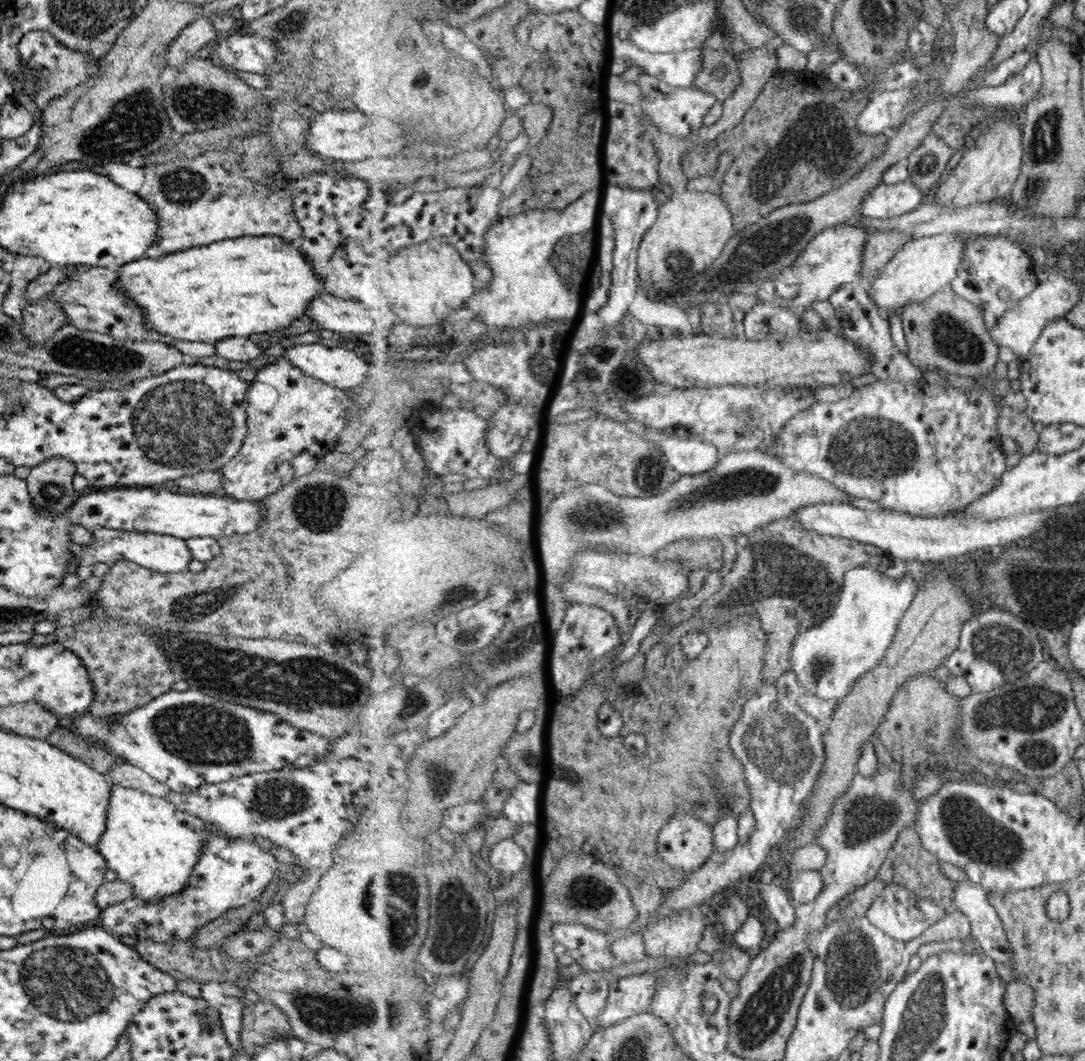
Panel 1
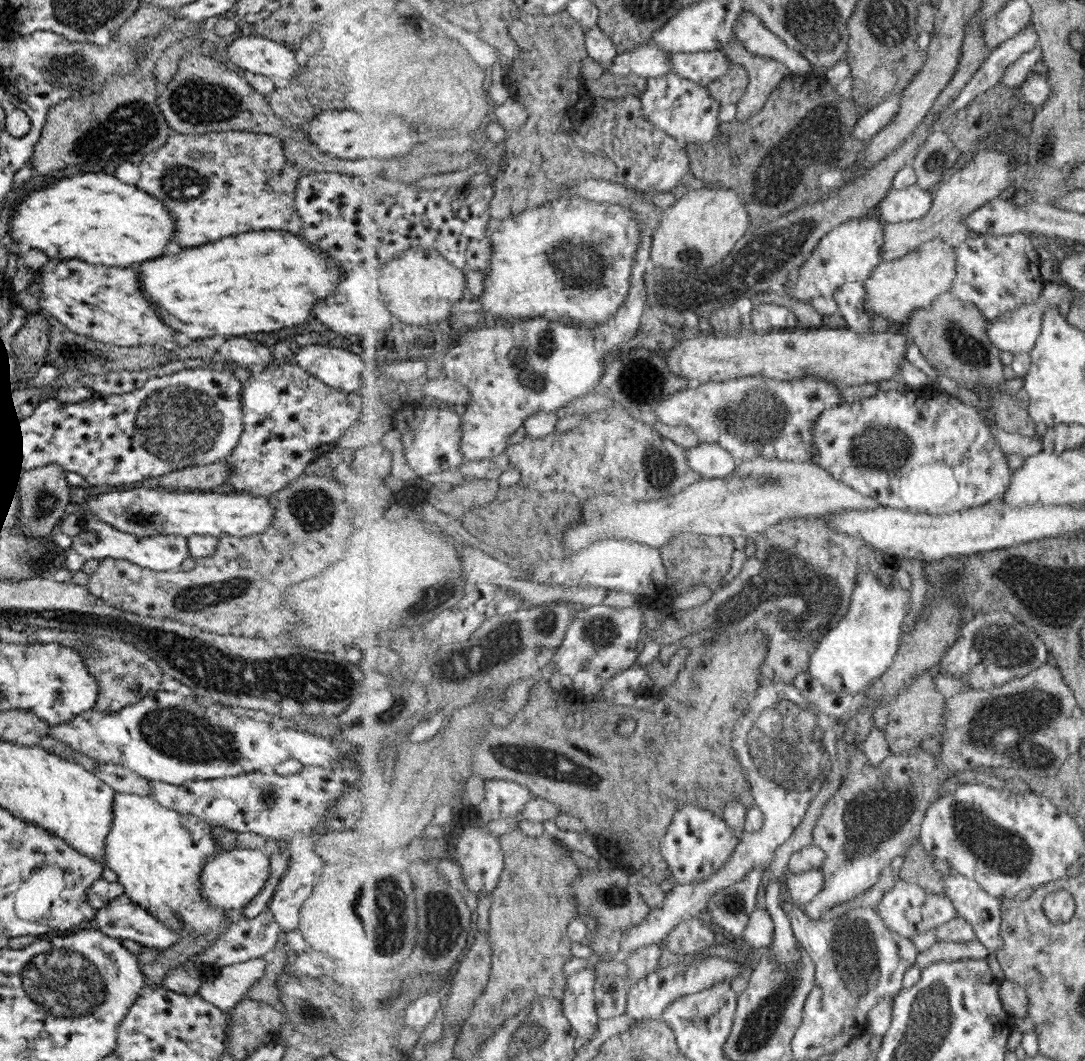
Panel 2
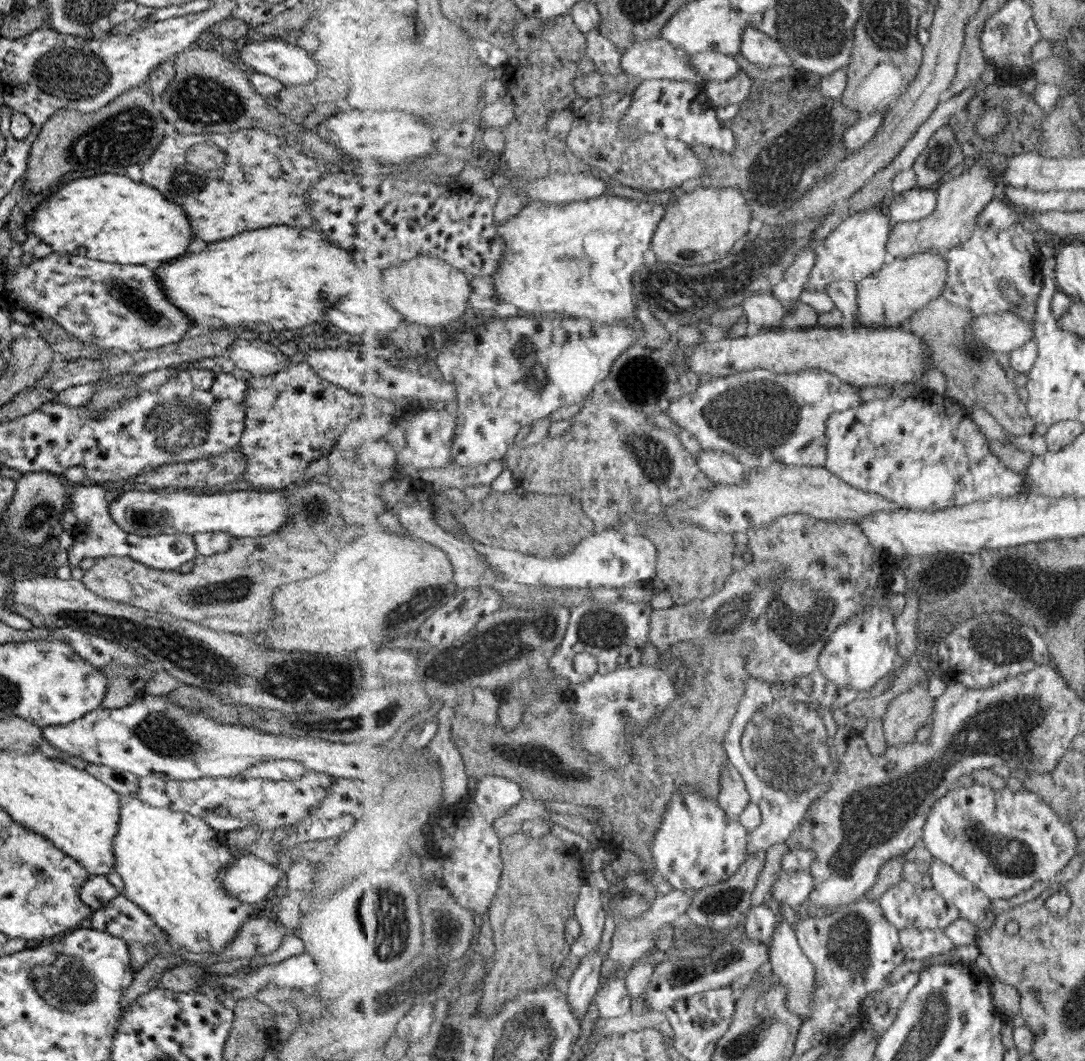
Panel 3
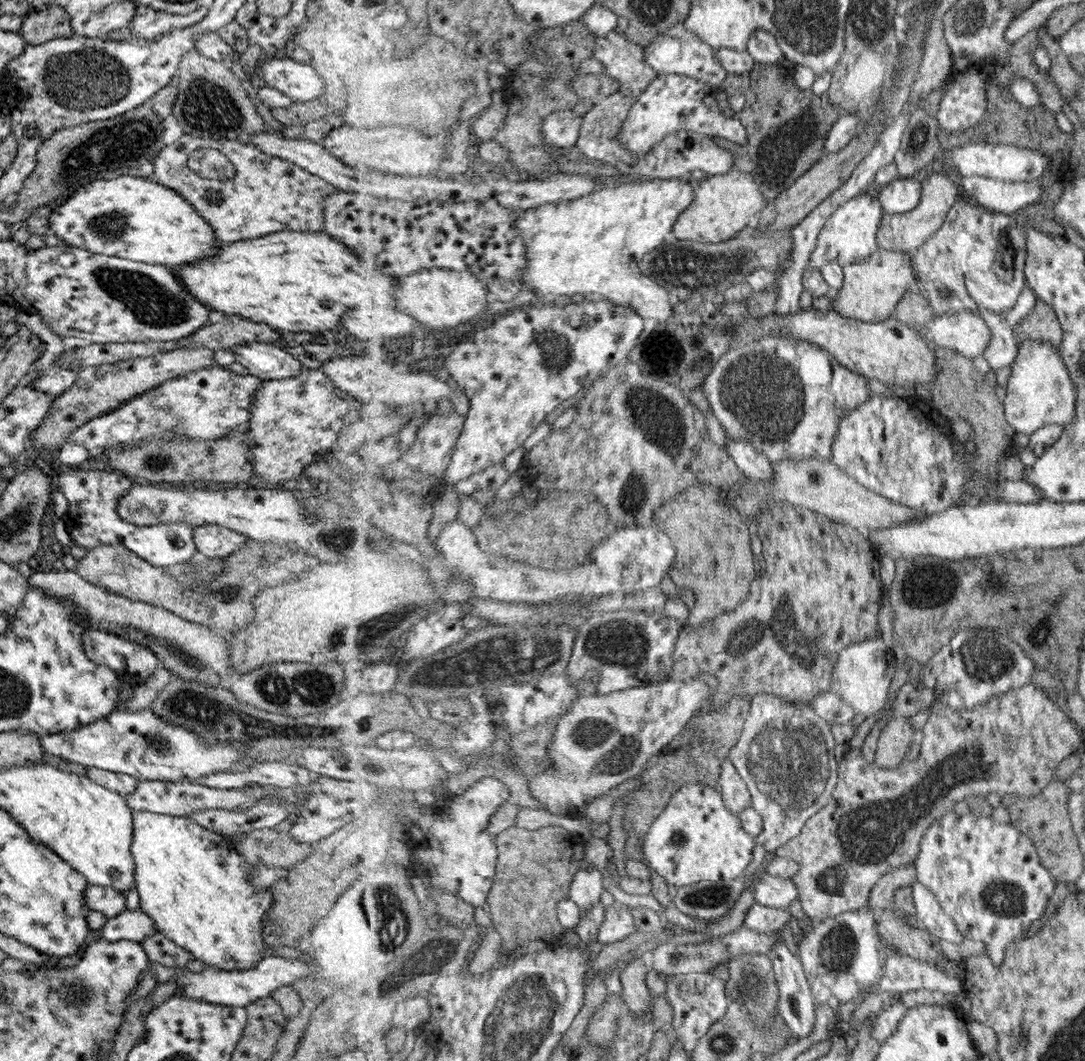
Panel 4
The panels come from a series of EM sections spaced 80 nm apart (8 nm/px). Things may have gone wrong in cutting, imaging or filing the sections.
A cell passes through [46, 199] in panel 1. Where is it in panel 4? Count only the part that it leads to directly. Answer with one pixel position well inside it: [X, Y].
[129, 217]

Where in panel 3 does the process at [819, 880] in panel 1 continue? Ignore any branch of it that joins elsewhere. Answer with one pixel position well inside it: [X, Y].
[792, 889]

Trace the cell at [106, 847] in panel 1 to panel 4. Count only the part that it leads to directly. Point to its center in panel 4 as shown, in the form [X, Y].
[193, 884]

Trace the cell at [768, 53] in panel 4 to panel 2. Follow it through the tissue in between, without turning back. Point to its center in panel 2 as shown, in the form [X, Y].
[760, 40]

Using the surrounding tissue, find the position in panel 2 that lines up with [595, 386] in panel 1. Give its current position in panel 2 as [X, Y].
[611, 387]

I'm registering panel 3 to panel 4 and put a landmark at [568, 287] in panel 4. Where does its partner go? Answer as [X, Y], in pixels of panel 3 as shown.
[551, 299]

